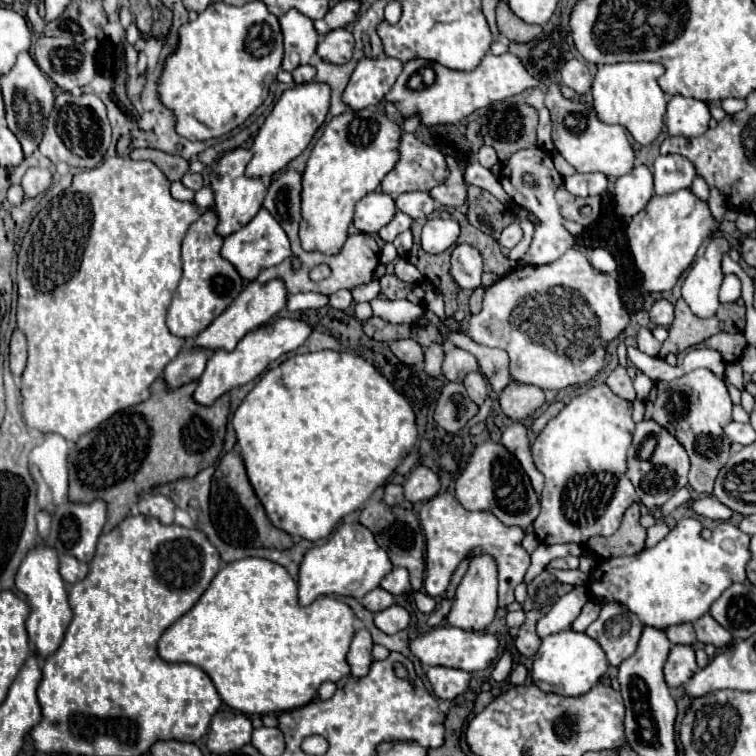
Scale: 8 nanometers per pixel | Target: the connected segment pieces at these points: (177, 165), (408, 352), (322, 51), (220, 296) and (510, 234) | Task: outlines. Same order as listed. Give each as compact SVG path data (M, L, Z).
M139 148L139 150L133 150L131 152L131 158L133 160L151 160L155 162L161 172L171 180L181 180L181 176L189 170L189 162L183 160L181 156L171 156L167 152L159 152L155 148Z
M407 338L407 340L395 340L391 342L391 352L405 364L417 364L417 362L423 362L423 348Z
M337 28L329 34L325 34L323 38L319 38L319 46L317 46L317 54L333 64L345 64L347 60L351 60L353 54L353 34L345 28Z
M207 210L201 218L189 228L183 240L183 276L173 294L173 302L167 314L167 326L175 336L193 338L203 332L245 288L243 278L231 262L221 256L223 238L217 234L217 212Z
M513 222L511 226L507 226L507 228L505 228L503 232L501 232L501 238L499 238L499 244L511 250L511 248L513 248L515 244L519 244L521 236L523 236L523 230L521 230L521 226L519 226L517 222Z

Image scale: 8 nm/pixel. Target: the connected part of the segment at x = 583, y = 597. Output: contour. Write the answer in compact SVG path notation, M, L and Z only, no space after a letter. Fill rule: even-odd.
M575 586L573 592L565 594L547 616L543 616L543 620L539 620L537 624L537 632L539 636L549 636L555 634L559 630L571 628L573 620L579 616L583 604L589 602L589 592L585 586Z

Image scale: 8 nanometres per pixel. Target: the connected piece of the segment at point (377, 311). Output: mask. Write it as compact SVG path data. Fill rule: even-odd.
M375 298L371 300L371 308L375 316L381 316L387 322L393 324L419 324L423 316L423 306L411 304L407 300L383 300Z

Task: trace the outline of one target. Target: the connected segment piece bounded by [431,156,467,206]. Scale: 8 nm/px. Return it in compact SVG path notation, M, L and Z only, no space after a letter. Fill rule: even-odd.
M451 156L447 158L447 164L449 164L451 174L443 184L439 184L431 190L431 196L435 198L435 202L439 202L443 206L461 206L467 200L467 186L463 180L463 170L457 164L457 160Z

